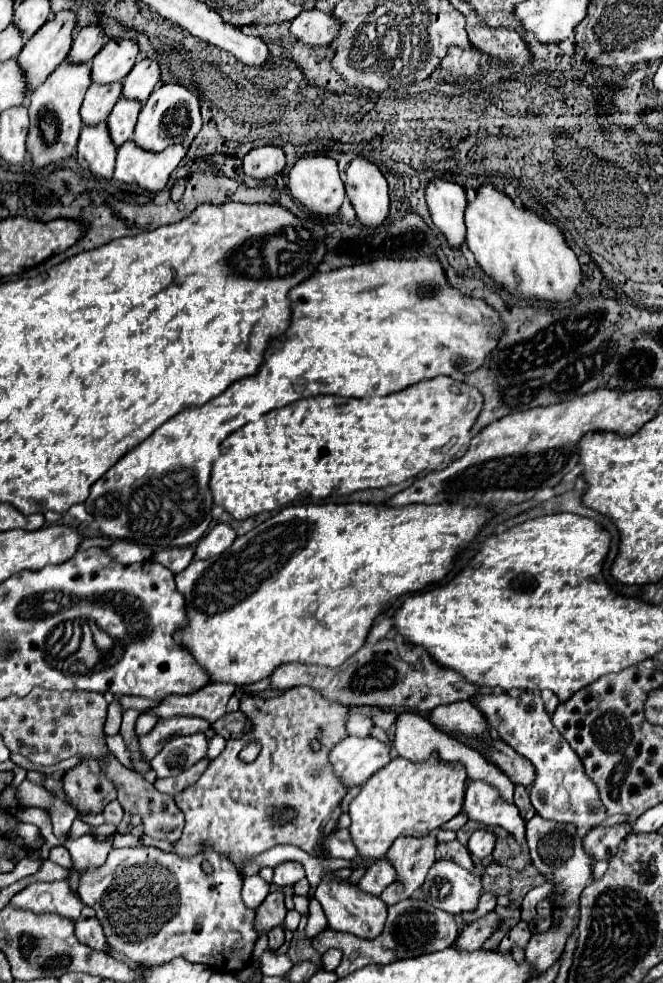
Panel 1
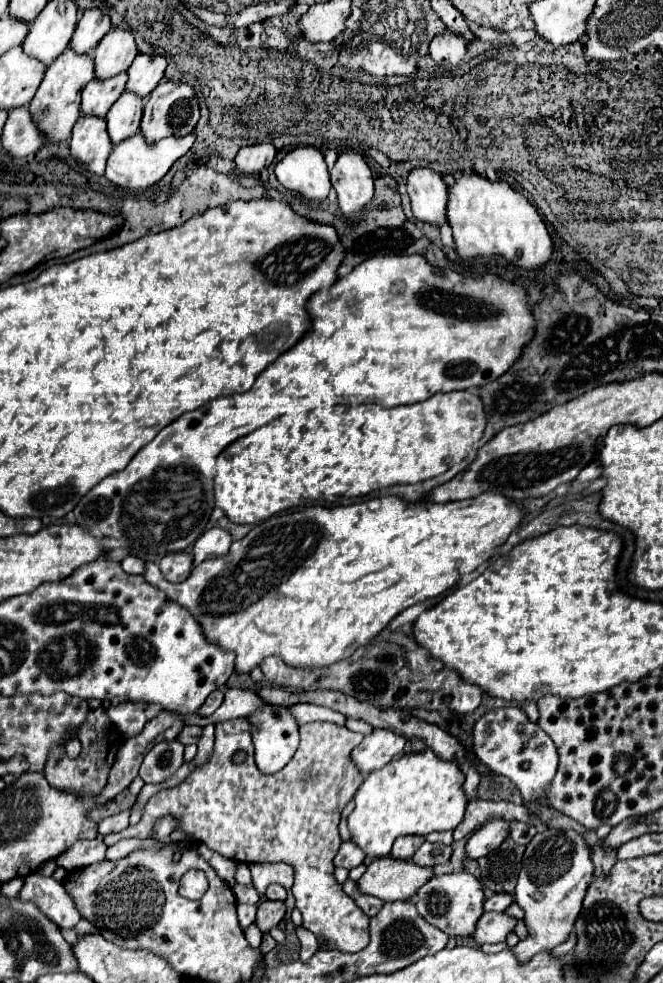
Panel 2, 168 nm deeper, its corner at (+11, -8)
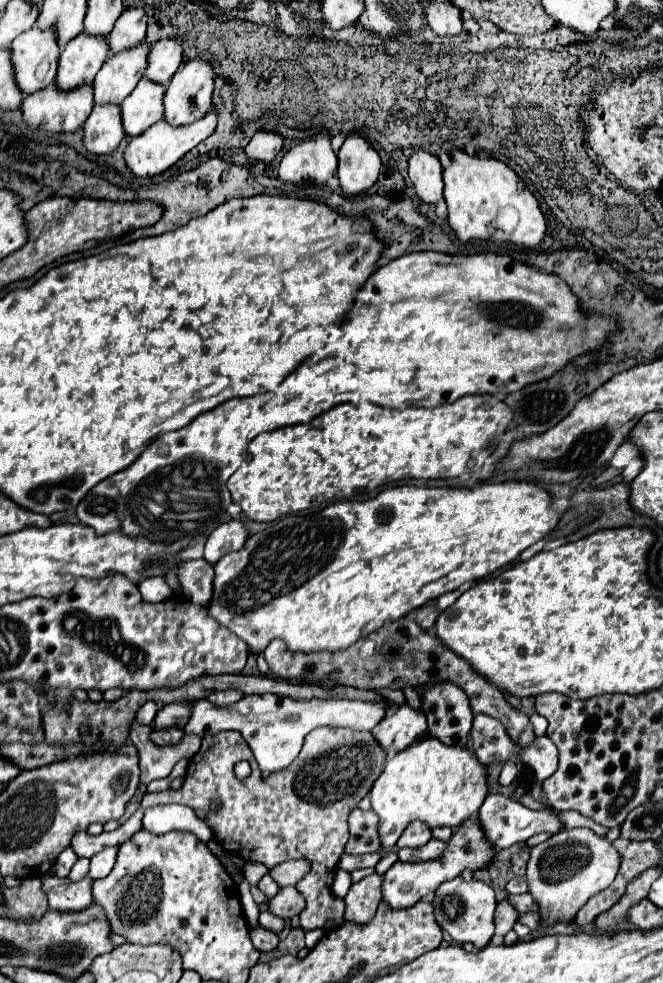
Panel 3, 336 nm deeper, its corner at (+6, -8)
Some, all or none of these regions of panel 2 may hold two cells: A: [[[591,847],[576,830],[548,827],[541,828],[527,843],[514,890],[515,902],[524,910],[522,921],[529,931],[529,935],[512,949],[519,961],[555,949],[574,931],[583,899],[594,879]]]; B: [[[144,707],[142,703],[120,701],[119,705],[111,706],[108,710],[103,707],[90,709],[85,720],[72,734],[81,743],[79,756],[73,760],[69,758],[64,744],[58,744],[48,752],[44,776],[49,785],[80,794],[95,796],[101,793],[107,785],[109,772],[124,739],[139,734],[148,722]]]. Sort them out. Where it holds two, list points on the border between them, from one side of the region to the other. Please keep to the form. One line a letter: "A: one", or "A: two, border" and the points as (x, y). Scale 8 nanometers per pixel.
A: one
B: two, border (106, 710), (108, 718), (124, 738)

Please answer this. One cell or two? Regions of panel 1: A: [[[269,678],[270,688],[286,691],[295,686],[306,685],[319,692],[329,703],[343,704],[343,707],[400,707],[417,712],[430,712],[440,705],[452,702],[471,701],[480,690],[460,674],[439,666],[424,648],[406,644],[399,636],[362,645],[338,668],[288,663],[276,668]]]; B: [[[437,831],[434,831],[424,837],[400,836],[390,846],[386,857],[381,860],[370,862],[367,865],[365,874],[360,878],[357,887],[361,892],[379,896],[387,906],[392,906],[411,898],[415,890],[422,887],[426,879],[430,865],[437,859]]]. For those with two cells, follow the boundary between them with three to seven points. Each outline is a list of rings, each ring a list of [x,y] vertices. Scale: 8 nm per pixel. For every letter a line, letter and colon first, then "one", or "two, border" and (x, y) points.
A: one
B: two, border (386, 857), (394, 868), (395, 876), (379, 896)

